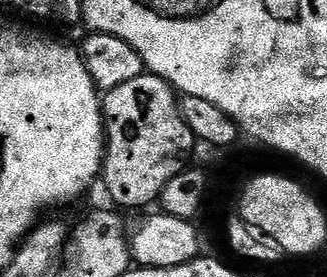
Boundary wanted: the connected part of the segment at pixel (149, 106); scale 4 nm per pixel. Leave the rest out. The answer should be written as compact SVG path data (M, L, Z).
M142 75L104 94L101 119L105 125L105 160L100 180L105 181L110 199L122 205L117 206L122 210L154 204L163 187L187 168L189 148L195 145L193 132L181 117L178 94L163 78Z

